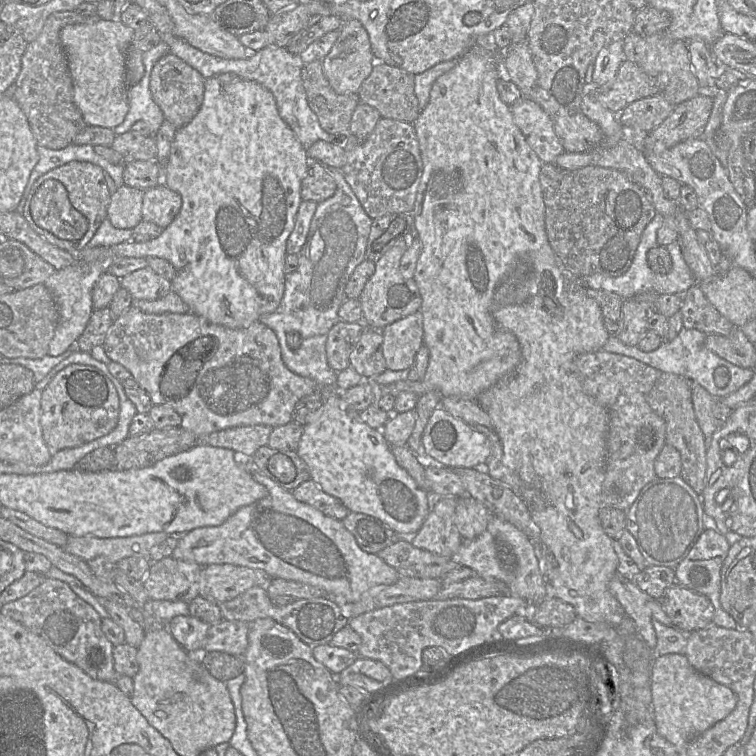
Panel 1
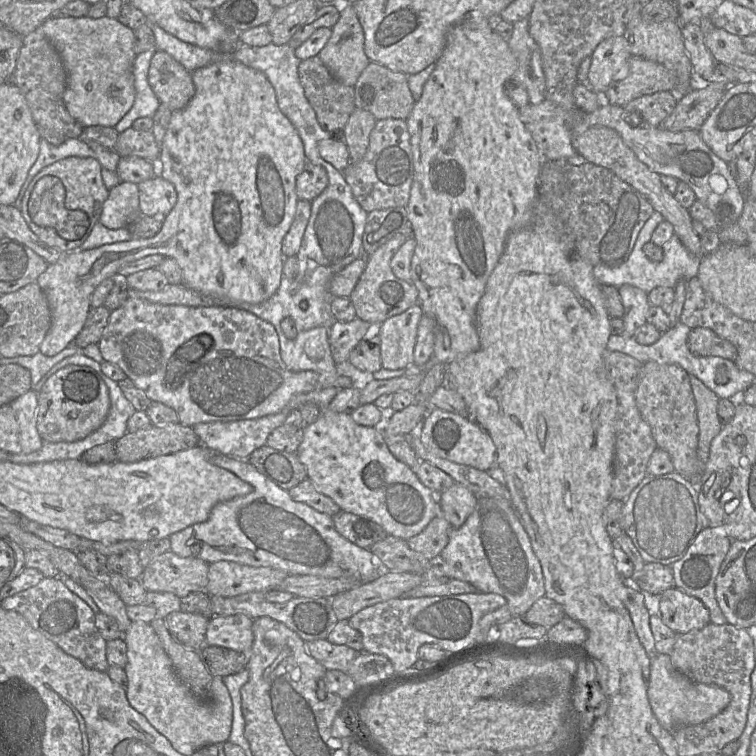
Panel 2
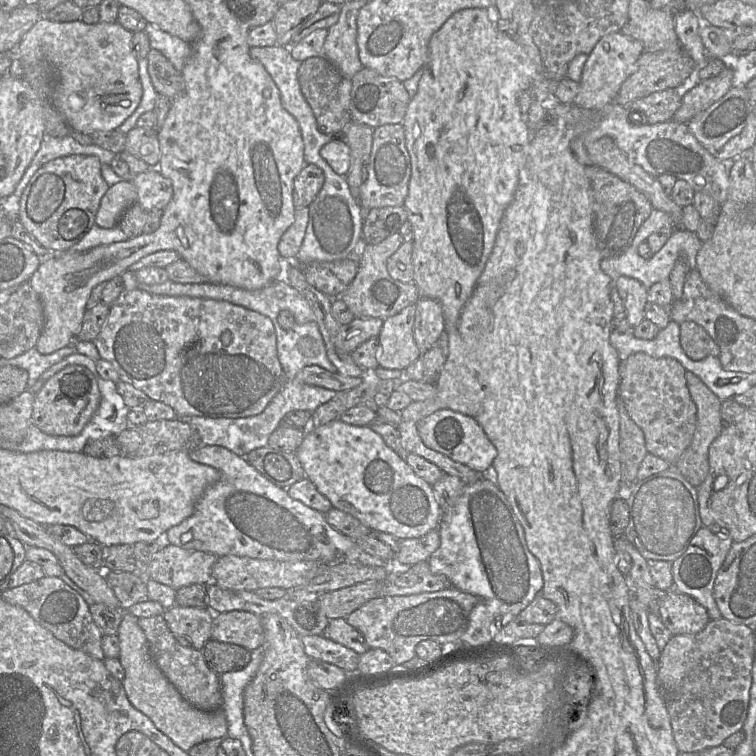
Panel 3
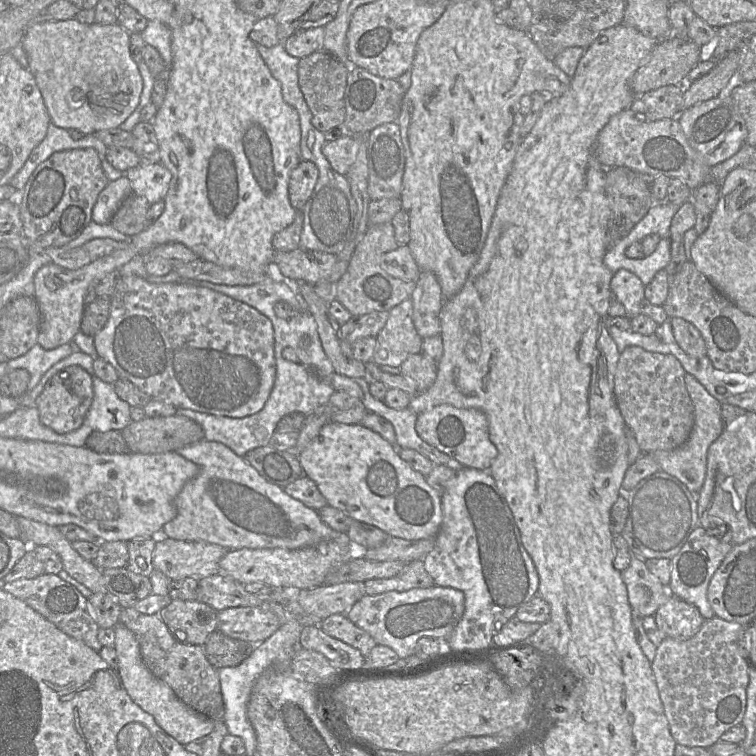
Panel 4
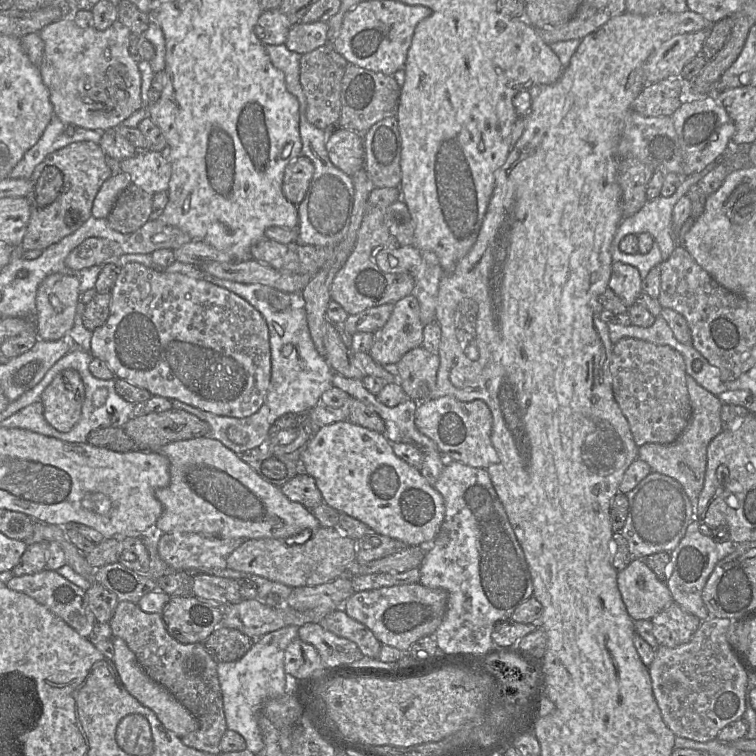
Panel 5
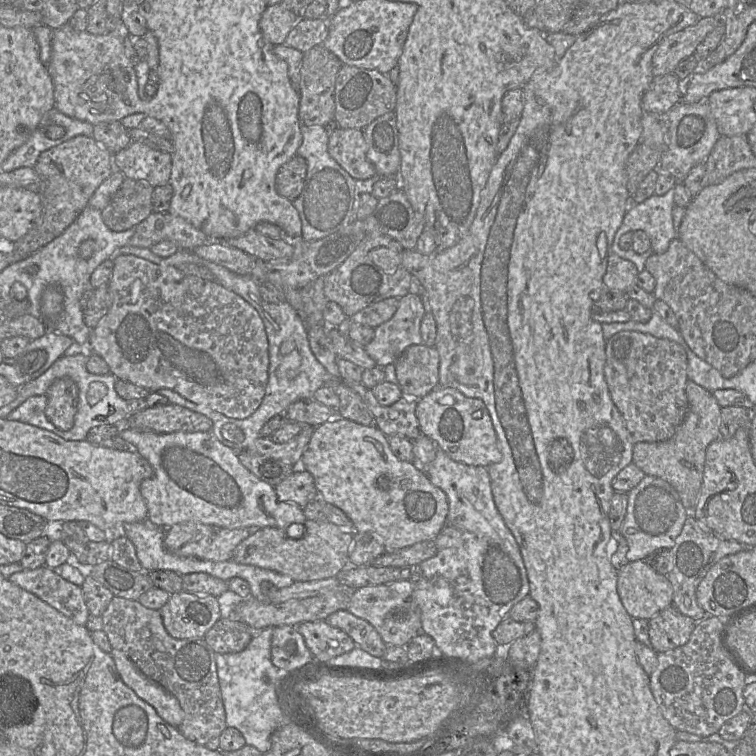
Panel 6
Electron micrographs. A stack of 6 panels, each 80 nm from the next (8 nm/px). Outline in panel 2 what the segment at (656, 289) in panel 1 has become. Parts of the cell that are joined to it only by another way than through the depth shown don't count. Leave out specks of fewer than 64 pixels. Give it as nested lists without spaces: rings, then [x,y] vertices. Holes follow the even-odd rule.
[[[654,211],[640,230],[634,248],[627,261],[615,268],[603,265],[595,266],[593,273],[596,280],[602,286],[614,286],[619,289],[622,285],[627,284],[649,293],[656,287],[674,289],[679,281],[689,281],[691,278],[698,276],[700,257],[689,253],[675,233],[669,241],[663,244],[663,259],[660,262],[651,261],[643,253],[644,244],[651,241],[653,231],[663,221],[664,217],[659,212]]]

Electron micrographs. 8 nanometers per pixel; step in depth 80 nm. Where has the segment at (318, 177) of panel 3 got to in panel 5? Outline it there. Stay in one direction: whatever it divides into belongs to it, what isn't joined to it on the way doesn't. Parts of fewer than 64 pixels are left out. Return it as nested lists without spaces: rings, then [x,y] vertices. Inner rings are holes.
[[[302,155],[291,161],[285,167],[282,192],[290,203],[297,206],[303,201],[313,173],[314,166],[312,162]]]

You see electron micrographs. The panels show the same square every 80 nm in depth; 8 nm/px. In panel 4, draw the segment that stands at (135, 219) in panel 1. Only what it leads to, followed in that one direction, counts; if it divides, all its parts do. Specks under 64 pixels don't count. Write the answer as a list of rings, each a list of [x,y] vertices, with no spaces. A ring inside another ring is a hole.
[[[125,175],[110,181],[98,195],[92,210],[92,220],[97,224],[110,223],[123,200],[132,192],[130,180]]]

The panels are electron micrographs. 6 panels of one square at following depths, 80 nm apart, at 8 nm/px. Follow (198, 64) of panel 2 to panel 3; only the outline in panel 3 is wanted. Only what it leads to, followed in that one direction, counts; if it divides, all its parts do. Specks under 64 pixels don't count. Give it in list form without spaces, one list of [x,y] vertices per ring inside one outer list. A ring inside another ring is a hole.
[[[147,22],[144,28],[150,41],[150,47],[160,51],[181,72],[192,52],[191,43],[165,32]]]

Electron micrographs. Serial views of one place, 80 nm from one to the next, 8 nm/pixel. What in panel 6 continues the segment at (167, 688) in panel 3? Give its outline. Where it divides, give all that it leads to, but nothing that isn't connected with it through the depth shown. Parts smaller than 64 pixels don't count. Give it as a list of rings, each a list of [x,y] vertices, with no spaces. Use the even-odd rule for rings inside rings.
[[[113,649],[111,655],[122,681],[150,704],[165,722],[176,728],[180,726],[184,712],[176,697],[146,677],[123,652]]]

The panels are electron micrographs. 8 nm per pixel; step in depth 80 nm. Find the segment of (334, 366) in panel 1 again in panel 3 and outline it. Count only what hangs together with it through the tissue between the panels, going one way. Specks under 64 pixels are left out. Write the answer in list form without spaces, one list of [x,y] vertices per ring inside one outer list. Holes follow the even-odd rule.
[[[354,318],[350,323],[340,325],[335,338],[337,351],[351,354],[365,341],[378,337],[383,322],[380,318]]]

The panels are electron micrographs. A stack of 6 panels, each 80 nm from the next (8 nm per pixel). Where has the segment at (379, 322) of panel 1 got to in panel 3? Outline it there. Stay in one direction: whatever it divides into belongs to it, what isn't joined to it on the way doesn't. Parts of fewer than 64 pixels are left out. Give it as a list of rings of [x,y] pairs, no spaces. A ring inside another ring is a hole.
[[[394,233],[378,244],[366,244],[362,255],[358,259],[358,271],[340,295],[340,299],[347,305],[355,318],[387,319],[409,305],[415,305],[420,298],[418,289],[413,283],[397,281],[389,275],[386,267],[387,259],[394,254],[404,242],[400,233]]]

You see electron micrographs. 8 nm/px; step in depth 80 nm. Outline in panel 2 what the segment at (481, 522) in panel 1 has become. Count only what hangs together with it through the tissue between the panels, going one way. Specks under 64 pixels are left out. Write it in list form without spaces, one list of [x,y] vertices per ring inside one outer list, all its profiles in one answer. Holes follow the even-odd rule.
[[[454,483],[436,496],[439,513],[446,518],[452,528],[459,528],[464,524],[478,501],[478,498],[469,489],[459,483]]]

